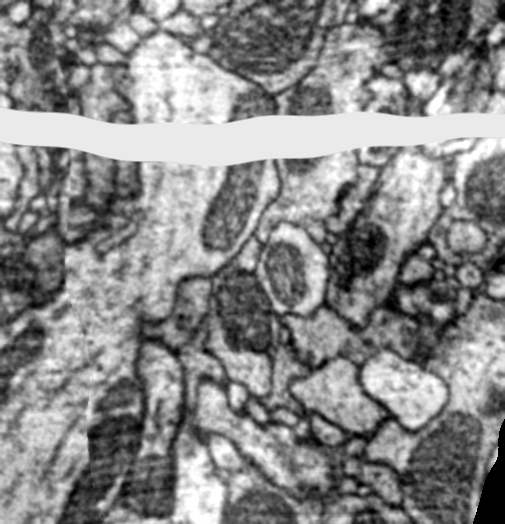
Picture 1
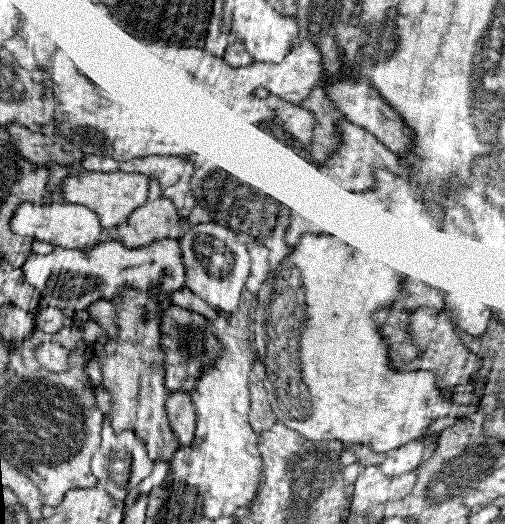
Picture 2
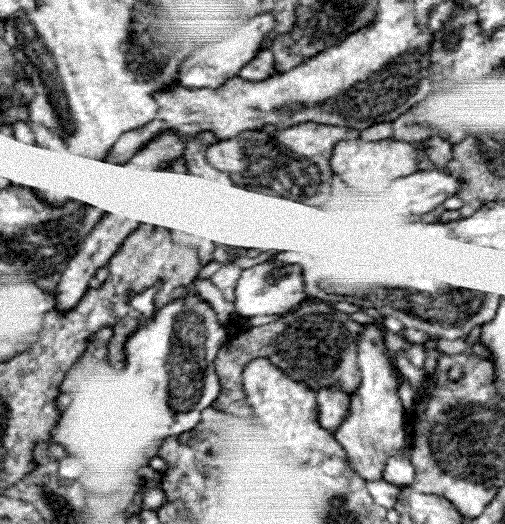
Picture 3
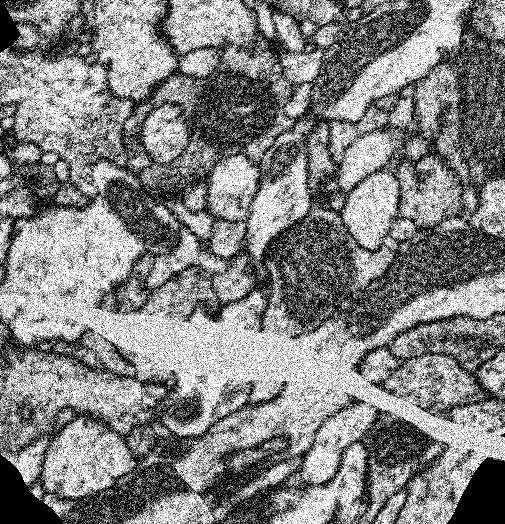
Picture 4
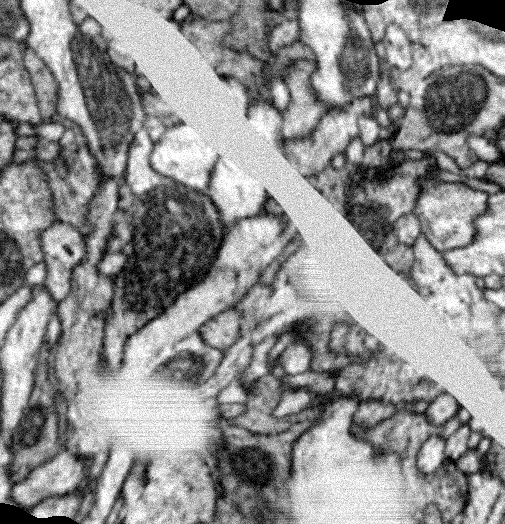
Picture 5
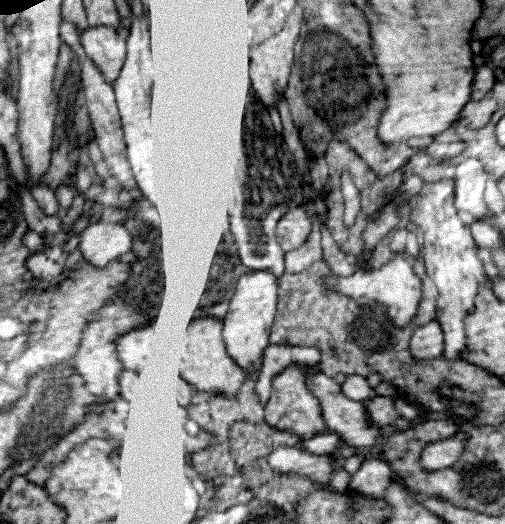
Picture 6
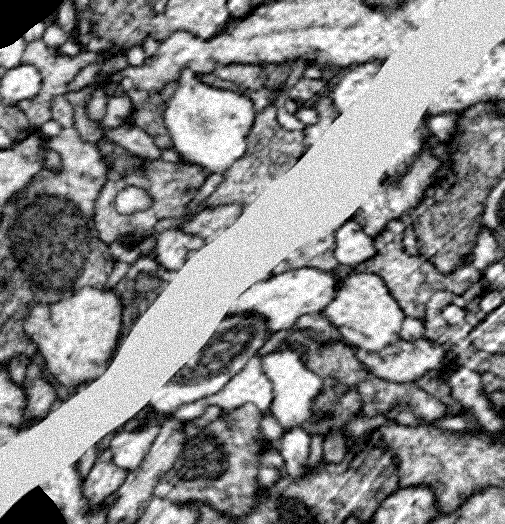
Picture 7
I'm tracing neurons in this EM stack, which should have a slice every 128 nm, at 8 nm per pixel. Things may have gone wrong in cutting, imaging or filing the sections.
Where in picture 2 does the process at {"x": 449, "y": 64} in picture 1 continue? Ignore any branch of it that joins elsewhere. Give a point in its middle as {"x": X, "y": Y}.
{"x": 136, "y": 516}

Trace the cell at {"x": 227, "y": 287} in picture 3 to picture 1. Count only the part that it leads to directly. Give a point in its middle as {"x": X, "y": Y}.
{"x": 248, "y": 256}

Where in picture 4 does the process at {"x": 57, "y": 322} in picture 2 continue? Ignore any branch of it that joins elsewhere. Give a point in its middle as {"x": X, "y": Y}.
{"x": 324, "y": 36}

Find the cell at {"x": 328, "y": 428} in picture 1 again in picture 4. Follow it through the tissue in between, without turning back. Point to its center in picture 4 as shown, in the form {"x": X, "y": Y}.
{"x": 402, "y": 228}

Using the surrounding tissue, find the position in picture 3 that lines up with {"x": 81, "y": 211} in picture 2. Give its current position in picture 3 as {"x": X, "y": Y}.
{"x": 412, "y": 173}

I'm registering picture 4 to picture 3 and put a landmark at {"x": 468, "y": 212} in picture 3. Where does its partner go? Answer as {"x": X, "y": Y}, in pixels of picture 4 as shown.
{"x": 412, "y": 82}

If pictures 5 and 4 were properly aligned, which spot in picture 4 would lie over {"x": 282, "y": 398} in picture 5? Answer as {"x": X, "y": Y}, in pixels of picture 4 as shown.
{"x": 132, "y": 237}

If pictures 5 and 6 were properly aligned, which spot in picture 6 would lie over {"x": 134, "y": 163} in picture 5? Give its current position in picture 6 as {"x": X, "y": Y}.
{"x": 96, "y": 343}

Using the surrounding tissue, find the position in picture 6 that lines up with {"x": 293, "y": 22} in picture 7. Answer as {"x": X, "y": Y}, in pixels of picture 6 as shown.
{"x": 465, "y": 412}

